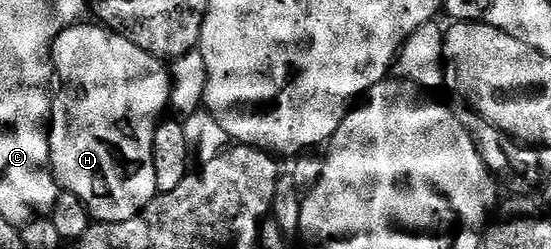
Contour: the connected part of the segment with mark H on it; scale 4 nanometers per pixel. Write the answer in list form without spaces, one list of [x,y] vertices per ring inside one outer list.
[[[69,24],[58,34],[53,41],[53,68],[56,77],[61,82],[61,91],[56,91],[53,100],[53,113],[49,127],[49,169],[53,172],[53,179],[57,181],[61,190],[71,192],[87,204],[89,214],[97,222],[126,222],[131,220],[139,211],[149,203],[152,198],[157,197],[157,185],[155,184],[155,160],[153,159],[153,145],[155,144],[155,128],[157,123],[162,121],[161,114],[171,106],[173,97],[173,79],[171,70],[162,59],[157,58],[154,54],[143,52],[139,44],[127,40],[122,34],[116,34],[100,24],[85,26],[86,24]]]

